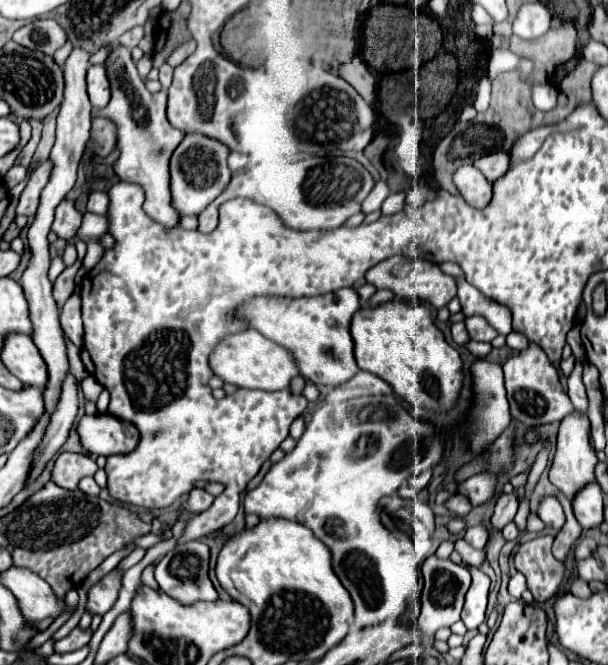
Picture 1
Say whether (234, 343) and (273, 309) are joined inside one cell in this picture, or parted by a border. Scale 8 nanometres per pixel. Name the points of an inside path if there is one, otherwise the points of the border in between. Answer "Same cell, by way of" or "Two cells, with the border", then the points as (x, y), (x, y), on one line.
Two cells, with the border (247, 328), (257, 330), (257, 332), (263, 334), (271, 342), (276, 342), (285, 350), (290, 351), (295, 364), (298, 366), (299, 375)

